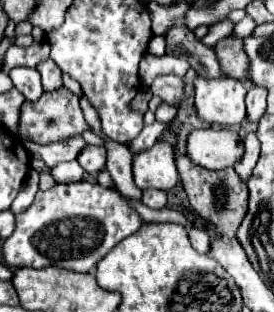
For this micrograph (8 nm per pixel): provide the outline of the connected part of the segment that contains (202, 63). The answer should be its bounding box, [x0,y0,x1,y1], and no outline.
[165,17,221,77]

